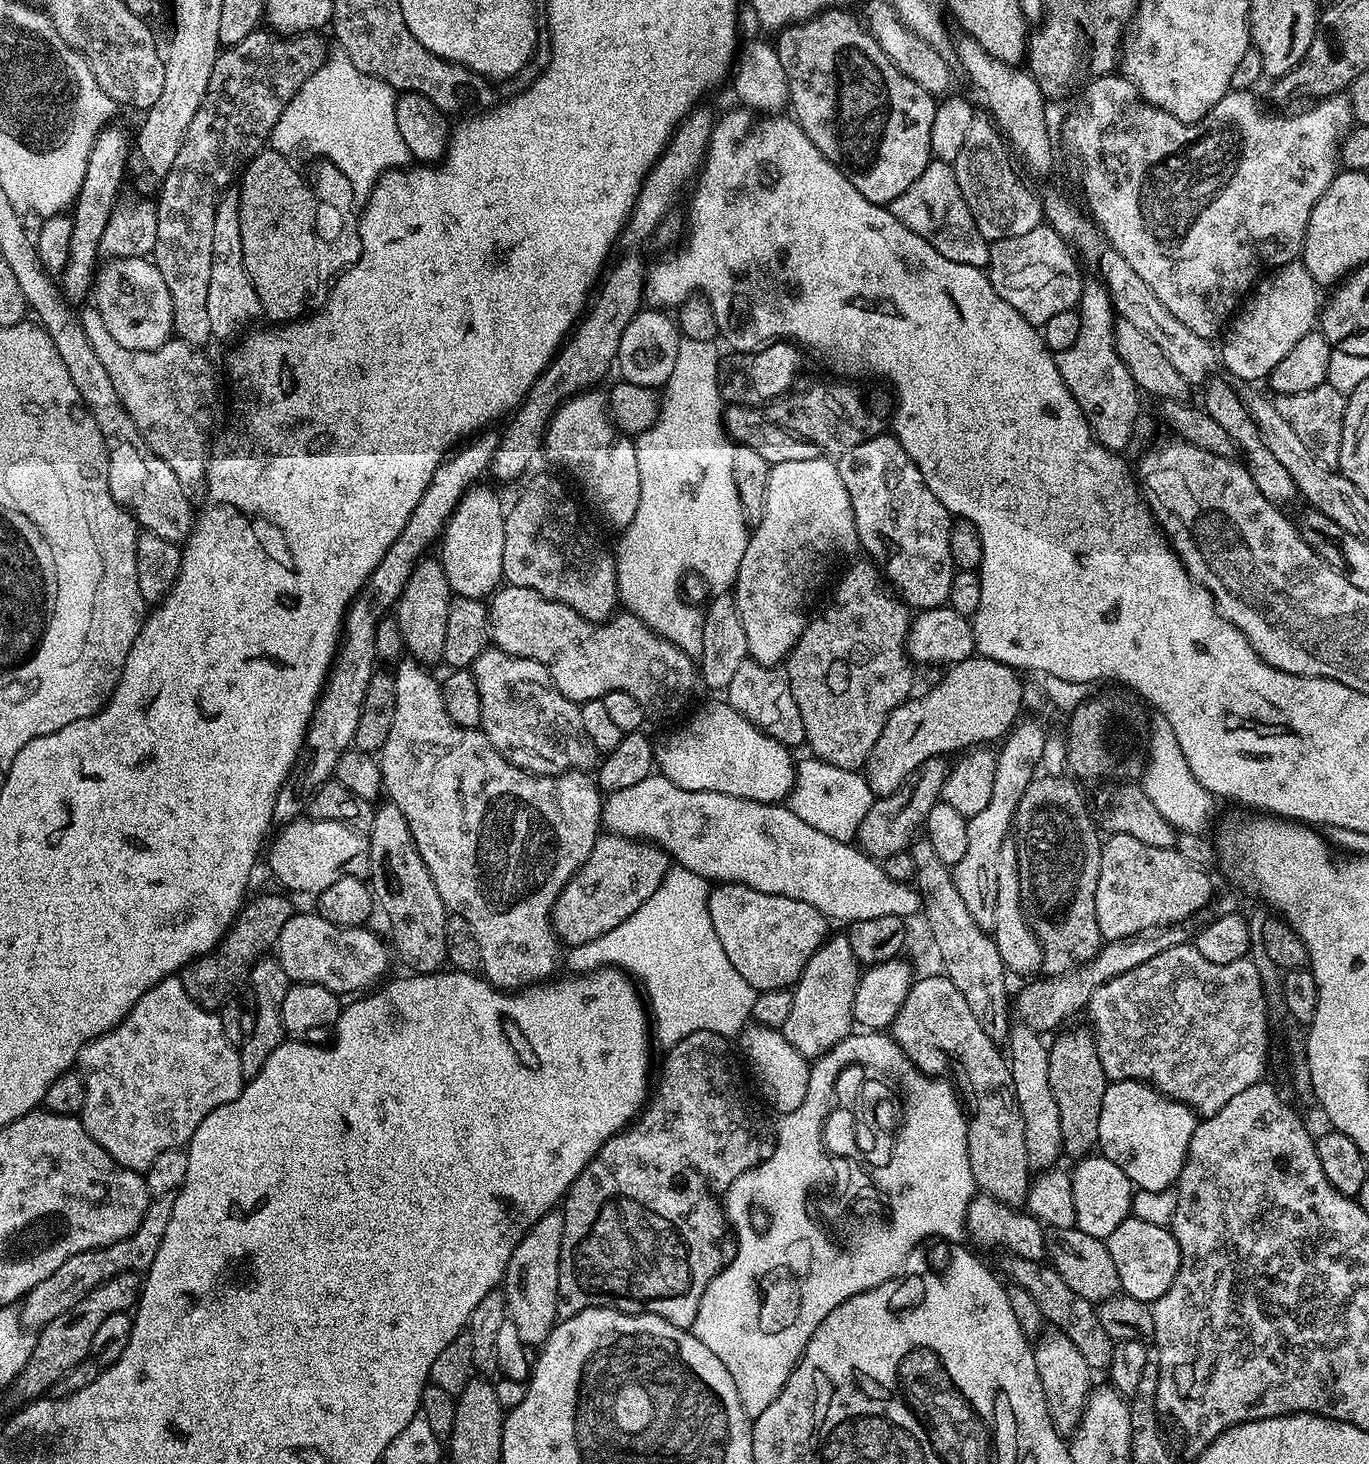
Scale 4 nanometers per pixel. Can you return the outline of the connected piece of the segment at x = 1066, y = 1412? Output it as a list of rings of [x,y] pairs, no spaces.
[[[1055,1330],[1040,1332],[1034,1344],[1034,1366],[1038,1370],[1038,1382],[1042,1382],[1042,1394],[1046,1398],[1046,1410],[1050,1414],[1050,1422],[1058,1434],[1068,1438],[1080,1426],[1080,1419],[1088,1407],[1088,1395],[1094,1387],[1094,1369],[1082,1358],[1078,1346],[1066,1338],[1066,1334]]]

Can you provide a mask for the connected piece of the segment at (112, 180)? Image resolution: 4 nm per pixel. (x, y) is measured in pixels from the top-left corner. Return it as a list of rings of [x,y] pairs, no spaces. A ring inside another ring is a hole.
[[[105,126],[96,135],[94,146],[90,150],[90,158],[86,164],[86,178],[82,178],[82,186],[78,190],[71,209],[72,233],[66,264],[58,273],[58,285],[65,299],[69,302],[89,299],[94,288],[94,277],[98,271],[96,259],[101,259],[100,243],[106,230],[106,222],[110,222],[112,209],[117,205],[116,195],[120,192],[120,182],[124,178],[124,170],[130,156],[130,136],[120,128]]]

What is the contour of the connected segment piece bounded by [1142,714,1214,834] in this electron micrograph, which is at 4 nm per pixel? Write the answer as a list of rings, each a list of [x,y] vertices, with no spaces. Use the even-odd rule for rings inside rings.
[[[1159,714],[1153,717],[1150,720],[1153,732],[1148,740],[1146,736],[1146,763],[1142,768],[1142,787],[1146,798],[1154,802],[1158,814],[1162,814],[1162,818],[1166,818],[1166,822],[1170,822],[1179,833],[1207,833],[1208,823],[1212,820],[1214,797],[1200,785],[1198,778],[1194,778],[1194,770],[1190,770],[1190,762],[1186,762],[1186,754],[1182,754],[1182,746],[1178,746],[1174,730],[1170,730],[1170,722]]]

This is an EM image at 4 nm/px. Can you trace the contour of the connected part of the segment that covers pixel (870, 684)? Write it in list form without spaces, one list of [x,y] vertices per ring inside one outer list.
[[[863,559],[845,570],[832,592],[832,601],[824,612],[813,615],[805,624],[786,661],[790,690],[802,714],[804,739],[807,747],[812,747],[811,755],[842,770],[863,769],[870,750],[874,750],[874,742],[878,742],[878,734],[882,734],[882,726],[886,726],[886,718],[914,692],[914,664],[908,659],[906,647],[910,609],[899,595],[879,584],[881,569],[871,559]]]

